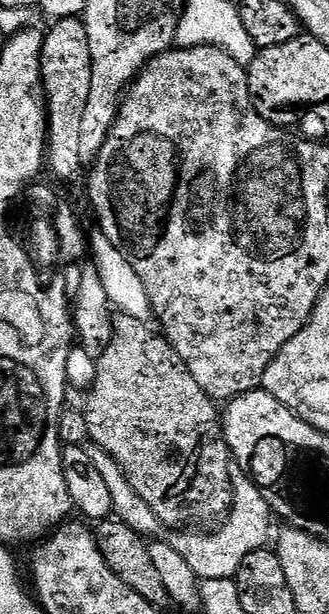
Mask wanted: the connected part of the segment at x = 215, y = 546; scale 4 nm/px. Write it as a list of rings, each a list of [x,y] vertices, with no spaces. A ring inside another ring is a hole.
[[[244,472],[233,475],[233,509],[216,527],[214,534],[197,534],[201,532],[177,532],[172,535],[173,547],[191,564],[198,579],[210,578],[213,584],[223,578],[236,579],[241,566],[256,550],[266,549],[269,542],[269,514],[271,507],[266,498],[261,495],[252,478]]]

